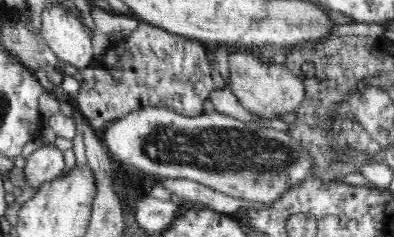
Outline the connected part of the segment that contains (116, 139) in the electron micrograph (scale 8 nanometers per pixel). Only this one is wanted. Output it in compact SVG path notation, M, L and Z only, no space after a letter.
M146 107L112 120L101 135L108 153L122 165L130 164L153 176L196 181L228 196L252 202L278 200L288 188L312 177L314 168L308 151L299 147L298 141L288 132L262 127L254 121L244 122L218 112L191 117L182 116L168 107Z

